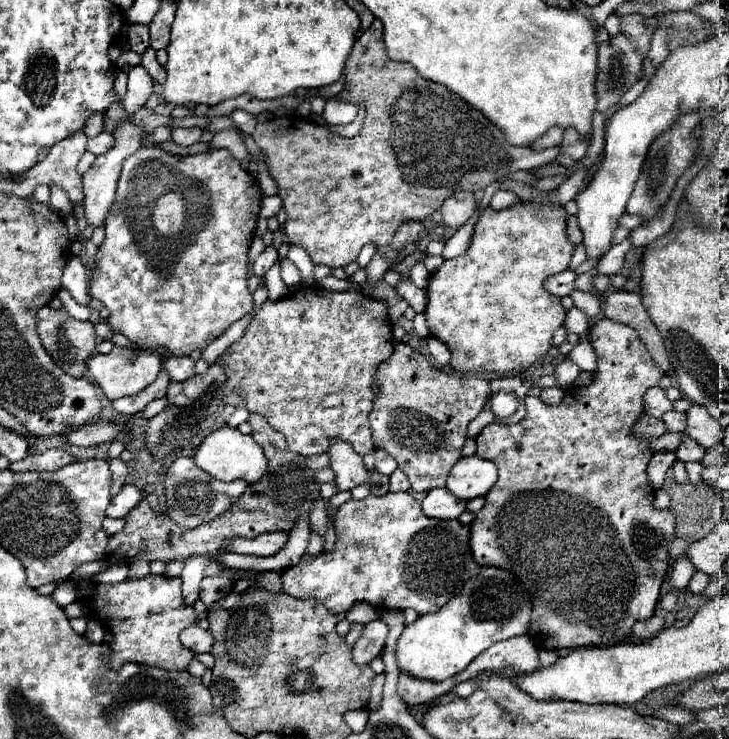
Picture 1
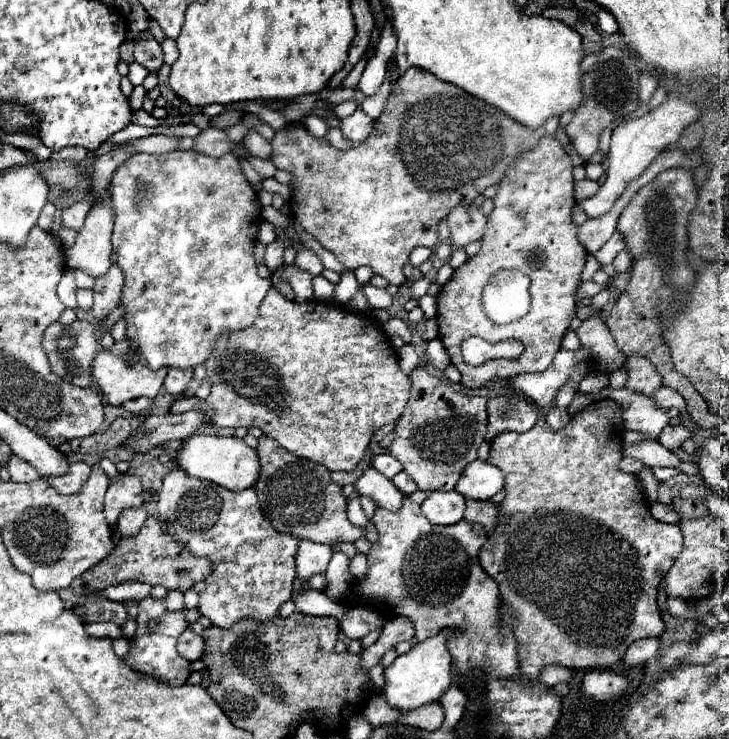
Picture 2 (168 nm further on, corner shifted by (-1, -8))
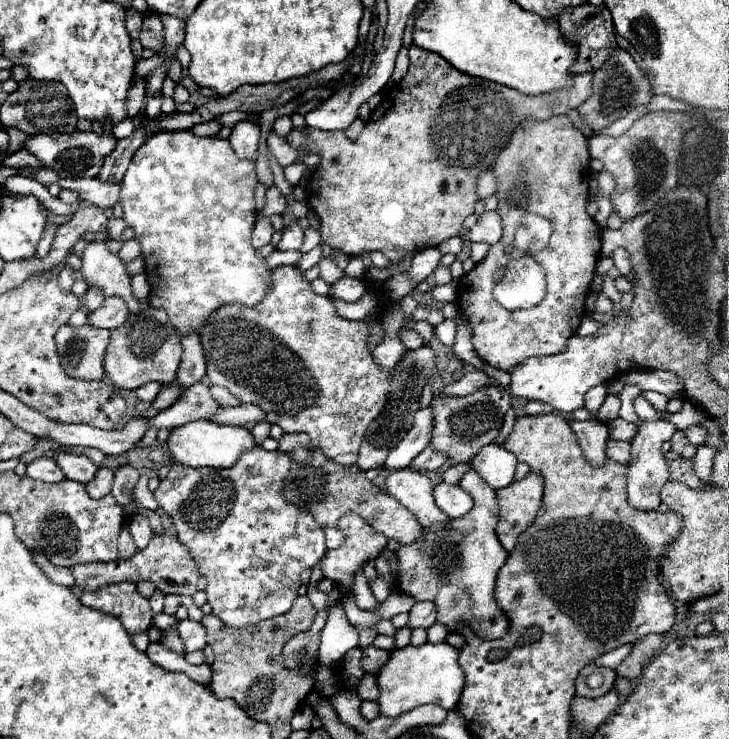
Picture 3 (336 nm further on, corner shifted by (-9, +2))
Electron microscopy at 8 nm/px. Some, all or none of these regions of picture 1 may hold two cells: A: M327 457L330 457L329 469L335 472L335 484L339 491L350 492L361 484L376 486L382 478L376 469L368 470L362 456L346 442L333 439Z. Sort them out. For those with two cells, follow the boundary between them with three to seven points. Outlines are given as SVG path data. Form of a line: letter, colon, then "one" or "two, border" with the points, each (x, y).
A: one

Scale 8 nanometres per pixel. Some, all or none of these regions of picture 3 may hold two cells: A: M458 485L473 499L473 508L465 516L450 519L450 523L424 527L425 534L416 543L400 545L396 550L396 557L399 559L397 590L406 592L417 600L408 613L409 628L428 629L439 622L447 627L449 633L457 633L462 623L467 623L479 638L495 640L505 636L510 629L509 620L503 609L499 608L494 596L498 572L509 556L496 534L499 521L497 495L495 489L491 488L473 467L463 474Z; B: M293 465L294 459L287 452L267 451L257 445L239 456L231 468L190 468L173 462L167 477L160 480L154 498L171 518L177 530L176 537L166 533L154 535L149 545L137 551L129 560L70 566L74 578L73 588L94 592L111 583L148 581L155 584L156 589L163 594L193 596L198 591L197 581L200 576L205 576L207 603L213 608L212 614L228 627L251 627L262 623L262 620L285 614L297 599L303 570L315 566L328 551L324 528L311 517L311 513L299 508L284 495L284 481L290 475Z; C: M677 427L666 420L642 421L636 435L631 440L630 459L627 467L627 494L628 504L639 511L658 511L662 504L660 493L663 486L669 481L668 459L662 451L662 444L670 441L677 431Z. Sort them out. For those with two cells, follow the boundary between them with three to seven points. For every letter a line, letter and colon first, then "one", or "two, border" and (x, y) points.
A: two, border (417, 601), (430, 600), (434, 604), (436, 608), (436, 621)
B: two, border (176, 536), (187, 551), (187, 556), (195, 565), (195, 570), (200, 575)
C: one

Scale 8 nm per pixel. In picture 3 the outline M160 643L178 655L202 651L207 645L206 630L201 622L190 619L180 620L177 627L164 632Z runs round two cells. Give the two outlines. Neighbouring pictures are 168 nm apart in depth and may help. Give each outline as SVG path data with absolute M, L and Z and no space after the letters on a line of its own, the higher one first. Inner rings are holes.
M190 619L180 620L177 629L183 642L184 653L202 651L206 647L206 630L201 622Z
M177 627L164 632L164 636L160 639L160 643L169 648L169 650L176 652L178 655L184 655L184 646L182 640L180 640Z

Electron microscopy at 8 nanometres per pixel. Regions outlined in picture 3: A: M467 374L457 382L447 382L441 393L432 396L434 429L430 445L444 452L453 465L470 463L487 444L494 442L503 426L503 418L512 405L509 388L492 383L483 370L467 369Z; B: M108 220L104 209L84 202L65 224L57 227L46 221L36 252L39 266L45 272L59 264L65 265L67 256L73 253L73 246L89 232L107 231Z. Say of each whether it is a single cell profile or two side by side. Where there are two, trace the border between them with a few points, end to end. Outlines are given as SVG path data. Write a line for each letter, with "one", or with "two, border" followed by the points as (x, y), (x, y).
A: two, border (492, 383), (469, 395), (445, 396), (441, 392)
B: two, border (57, 227), (52, 237), (49, 251), (39, 260)

